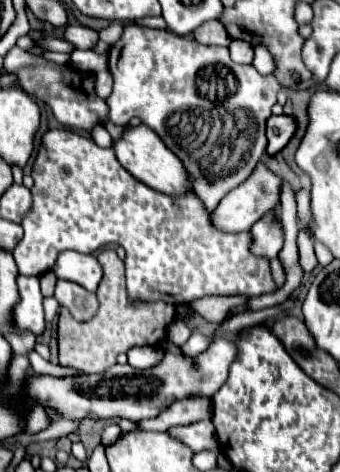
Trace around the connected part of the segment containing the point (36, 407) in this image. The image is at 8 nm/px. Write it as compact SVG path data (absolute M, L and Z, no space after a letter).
M33 404L33 407L27 412L27 420L25 420L25 430L23 432L29 432L33 434L33 428L35 428L35 434L43 428L49 426L49 420L45 416L45 410L41 408L41 404Z

